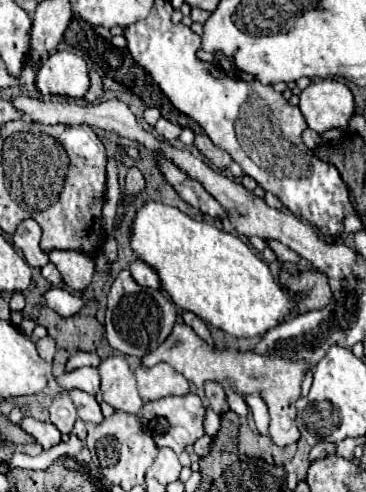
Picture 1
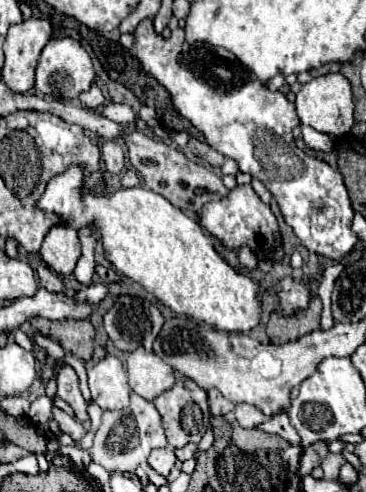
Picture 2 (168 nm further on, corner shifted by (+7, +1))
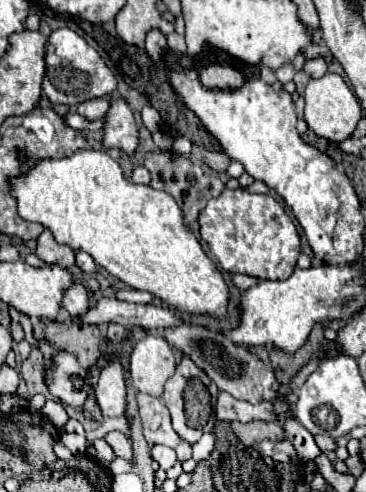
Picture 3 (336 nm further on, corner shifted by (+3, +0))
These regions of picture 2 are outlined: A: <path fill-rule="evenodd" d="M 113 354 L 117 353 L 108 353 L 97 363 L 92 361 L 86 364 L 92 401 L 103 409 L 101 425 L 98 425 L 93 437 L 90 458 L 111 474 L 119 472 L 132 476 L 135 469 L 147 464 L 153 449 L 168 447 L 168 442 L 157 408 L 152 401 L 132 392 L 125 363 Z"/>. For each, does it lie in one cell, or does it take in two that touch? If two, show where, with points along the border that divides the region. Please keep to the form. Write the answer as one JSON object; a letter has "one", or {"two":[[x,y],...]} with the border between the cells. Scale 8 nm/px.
{"A":{"two":[[132,392],[129,395],[129,403],[124,408],[103,410]]}}

